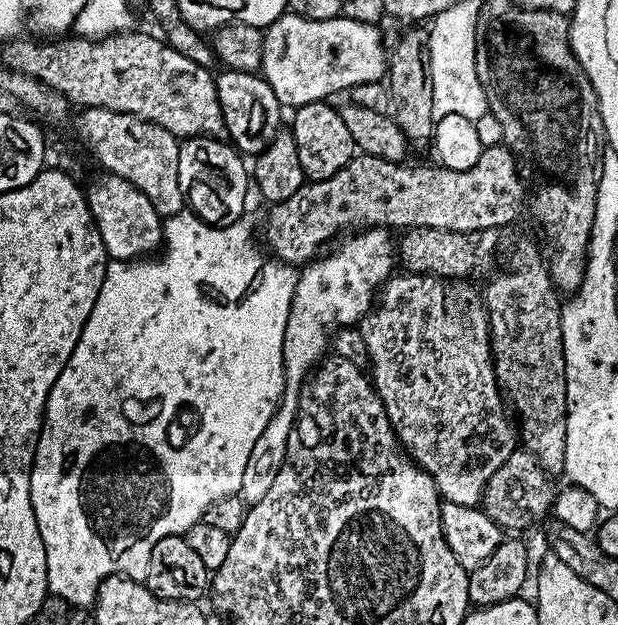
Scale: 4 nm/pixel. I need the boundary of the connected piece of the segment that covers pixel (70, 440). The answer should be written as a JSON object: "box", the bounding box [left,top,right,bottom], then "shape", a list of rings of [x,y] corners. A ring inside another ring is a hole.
{"box":[31,208,299,608],"shape":[[[184,208],[164,221],[163,244],[158,256],[133,262],[108,261],[97,304],[93,304],[93,312],[89,312],[89,320],[85,320],[77,348],[73,348],[73,356],[69,356],[65,368],[61,368],[61,376],[57,376],[47,397],[47,406],[43,409],[43,431],[39,433],[35,462],[31,465],[31,503],[41,540],[45,544],[47,589],[54,597],[63,598],[74,606],[91,608],[100,584],[109,576],[121,574],[136,580],[146,579],[149,556],[157,540],[165,540],[165,536],[174,534],[186,535],[189,527],[202,519],[209,504],[238,494],[241,476],[245,473],[245,460],[249,460],[253,444],[257,444],[261,432],[265,432],[269,420],[275,415],[279,401],[283,399],[283,389],[287,387],[283,341],[293,292],[299,279],[296,267],[270,257],[263,258],[264,251],[257,238],[256,242],[247,220],[237,221],[231,226],[210,226],[192,214],[190,209]],[[126,462],[128,476],[135,478],[139,486],[123,482],[123,465]]]}

